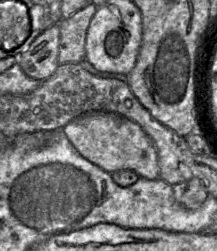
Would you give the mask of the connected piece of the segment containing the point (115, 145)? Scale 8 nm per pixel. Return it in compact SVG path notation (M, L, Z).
M112 112L85 113L62 128L78 153L108 173L132 170L139 177L159 178L158 156L151 138L135 122Z

